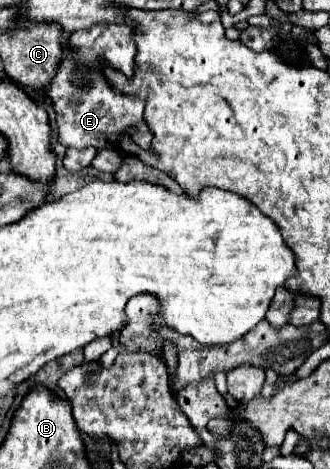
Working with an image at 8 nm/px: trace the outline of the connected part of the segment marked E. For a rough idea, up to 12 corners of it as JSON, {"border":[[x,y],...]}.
{"border":[[126,24],[68,38],[48,88],[58,140],[116,148],[118,132],[150,148],[144,102],[116,94],[102,64],[134,74]]}

